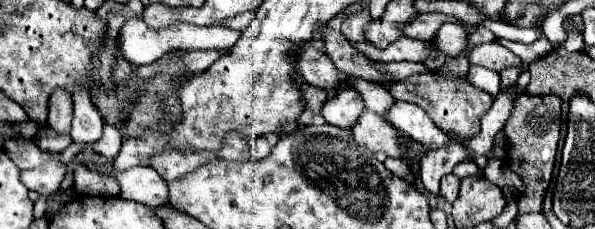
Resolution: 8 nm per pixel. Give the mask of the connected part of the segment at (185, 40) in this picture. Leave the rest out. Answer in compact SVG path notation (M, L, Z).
M135 17L135 19L129 19L121 27L121 53L133 65L147 65L147 63L153 63L153 61L165 57L173 49L183 49L183 51L189 51L189 49L231 49L239 37L241 37L241 31L233 31L229 27L173 25L165 31L153 31L143 23L141 17Z

